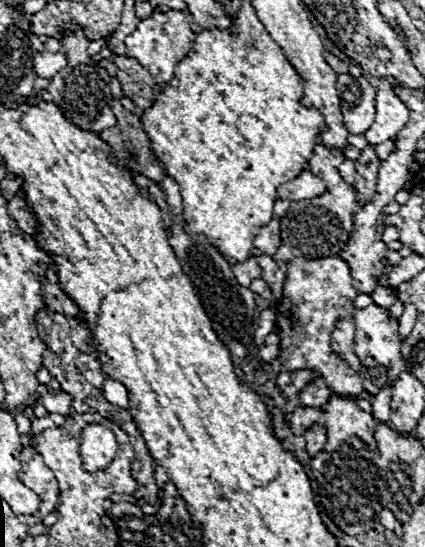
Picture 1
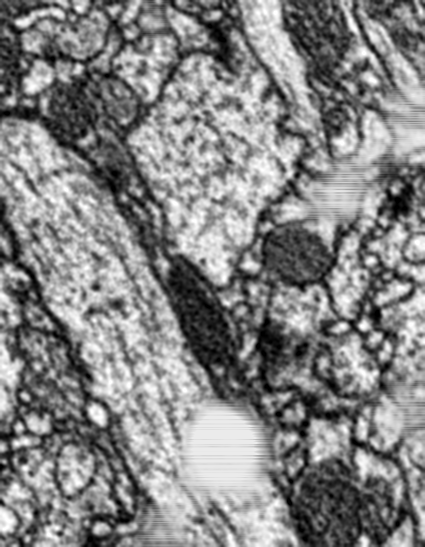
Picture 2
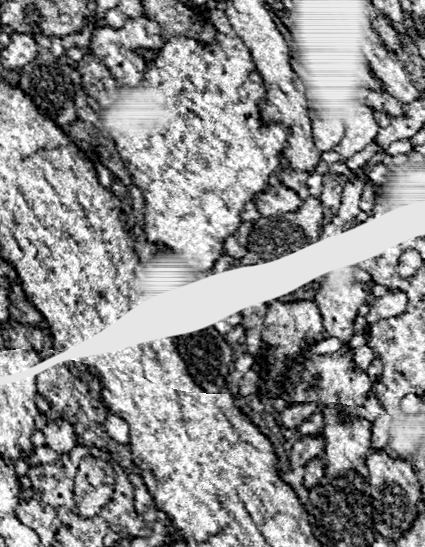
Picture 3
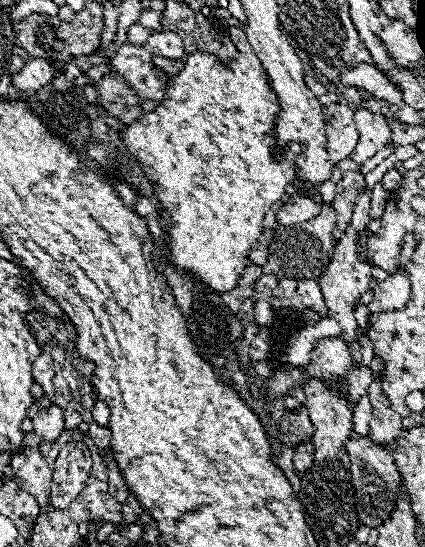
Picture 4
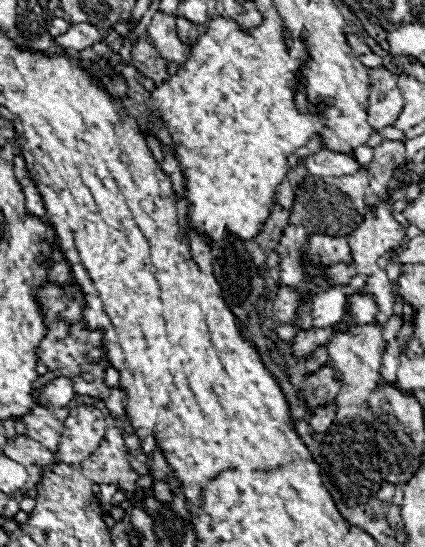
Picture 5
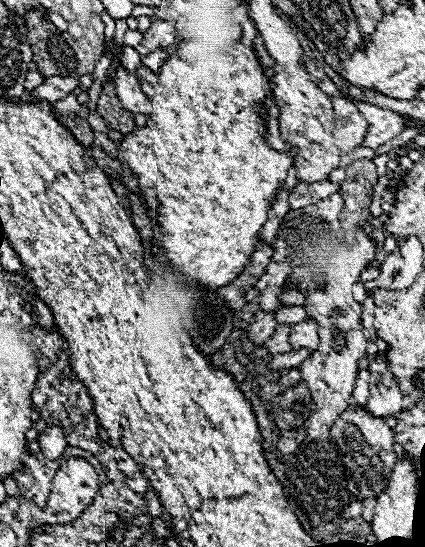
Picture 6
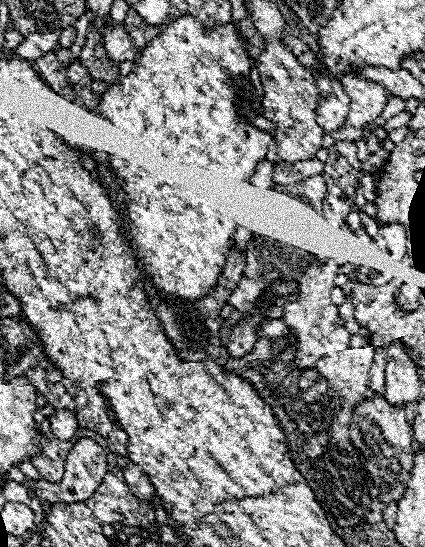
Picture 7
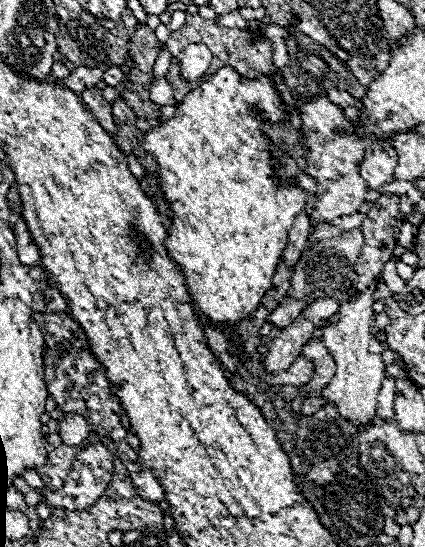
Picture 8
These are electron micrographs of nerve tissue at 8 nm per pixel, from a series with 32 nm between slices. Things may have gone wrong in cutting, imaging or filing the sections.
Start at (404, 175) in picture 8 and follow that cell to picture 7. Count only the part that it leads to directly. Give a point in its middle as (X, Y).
(368, 100)

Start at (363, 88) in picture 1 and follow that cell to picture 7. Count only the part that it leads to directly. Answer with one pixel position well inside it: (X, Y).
(333, 107)

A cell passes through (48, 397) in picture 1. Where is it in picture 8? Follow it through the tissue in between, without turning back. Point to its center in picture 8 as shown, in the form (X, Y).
(74, 429)

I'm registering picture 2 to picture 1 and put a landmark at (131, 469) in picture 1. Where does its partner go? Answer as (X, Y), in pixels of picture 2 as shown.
(109, 490)

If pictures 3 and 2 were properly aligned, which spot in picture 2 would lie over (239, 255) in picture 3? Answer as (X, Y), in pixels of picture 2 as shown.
(257, 269)

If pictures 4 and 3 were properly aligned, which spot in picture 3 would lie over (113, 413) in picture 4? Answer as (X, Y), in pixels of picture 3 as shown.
(132, 429)

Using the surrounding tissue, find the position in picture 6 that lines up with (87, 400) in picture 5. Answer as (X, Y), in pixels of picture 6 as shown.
(78, 453)

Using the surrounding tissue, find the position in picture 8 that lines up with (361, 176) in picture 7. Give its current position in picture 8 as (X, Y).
(401, 227)

